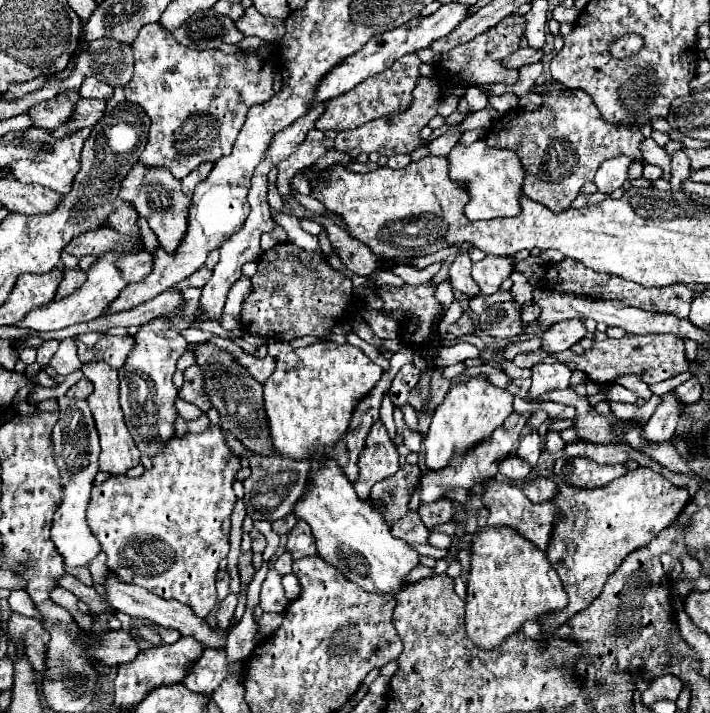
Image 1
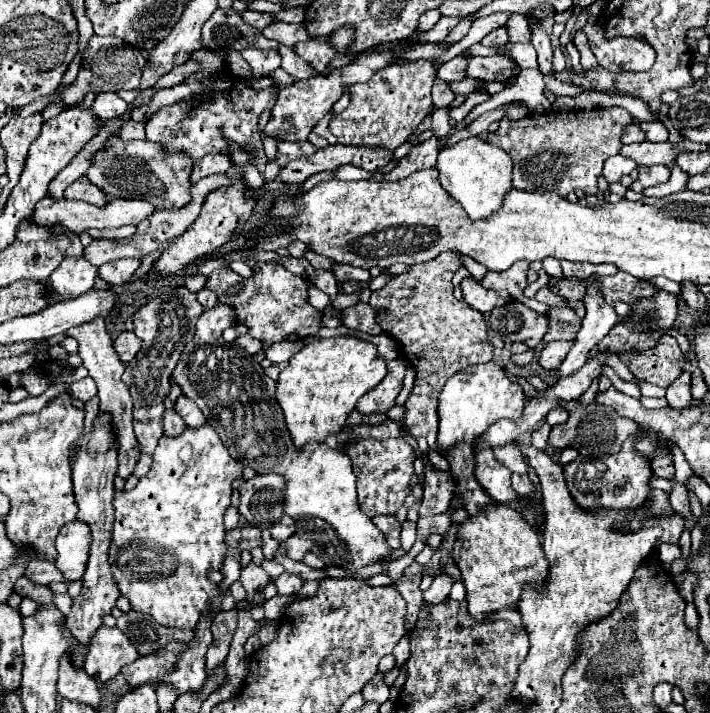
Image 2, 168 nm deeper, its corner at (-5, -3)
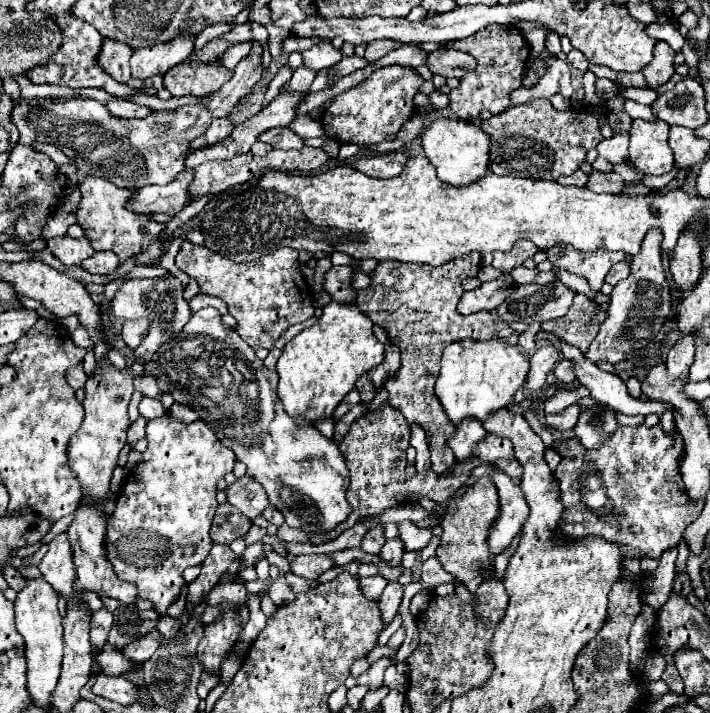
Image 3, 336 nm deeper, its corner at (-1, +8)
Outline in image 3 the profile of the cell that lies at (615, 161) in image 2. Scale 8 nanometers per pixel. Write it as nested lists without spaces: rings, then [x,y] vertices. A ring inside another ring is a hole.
[[[614,133],[610,139],[604,139],[596,149],[598,155],[612,165],[624,163],[628,159],[628,133]]]

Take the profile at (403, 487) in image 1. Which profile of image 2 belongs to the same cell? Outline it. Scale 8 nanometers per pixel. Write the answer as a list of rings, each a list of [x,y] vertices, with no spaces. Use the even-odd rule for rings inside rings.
[[[374,516],[372,522],[380,528],[380,532],[384,532],[384,536],[393,550],[400,548],[401,524],[398,524],[398,520],[394,516]]]

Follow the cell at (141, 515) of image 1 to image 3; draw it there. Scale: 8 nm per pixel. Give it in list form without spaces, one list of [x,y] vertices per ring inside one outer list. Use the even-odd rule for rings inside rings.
[[[172,417],[148,421],[146,441],[148,449],[144,451],[144,459],[126,477],[126,485],[120,489],[116,497],[116,509],[108,521],[106,553],[108,561],[114,567],[114,573],[122,581],[136,585],[138,597],[152,601],[154,611],[158,615],[166,615],[168,607],[180,597],[182,587],[186,585],[182,571],[186,567],[200,565],[214,545],[210,539],[210,525],[218,507],[218,481],[232,471],[236,457],[232,449],[224,447],[216,433],[200,419],[190,425],[180,423]]]

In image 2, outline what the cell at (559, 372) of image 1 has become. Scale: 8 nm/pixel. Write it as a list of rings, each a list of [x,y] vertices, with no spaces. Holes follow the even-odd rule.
[[[590,282],[588,292],[584,296],[586,304],[586,316],[582,320],[582,330],[578,332],[572,350],[568,352],[564,364],[556,370],[556,376],[570,376],[578,368],[582,368],[588,360],[588,354],[594,346],[600,344],[600,340],[610,332],[612,326],[618,324],[618,314],[610,304],[606,304],[602,292],[600,292],[600,282]]]

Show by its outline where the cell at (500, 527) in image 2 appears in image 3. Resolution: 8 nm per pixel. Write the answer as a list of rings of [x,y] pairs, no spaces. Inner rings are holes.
[[[482,477],[456,503],[448,507],[440,523],[444,533],[442,533],[442,541],[436,551],[436,557],[440,559],[442,567],[456,579],[464,581],[464,585],[472,593],[476,593],[476,589],[486,581],[482,575],[484,571],[494,573],[494,557],[488,547],[488,535],[492,525],[498,519],[498,513],[500,513],[498,491],[492,485],[492,481],[488,481],[488,477]]]

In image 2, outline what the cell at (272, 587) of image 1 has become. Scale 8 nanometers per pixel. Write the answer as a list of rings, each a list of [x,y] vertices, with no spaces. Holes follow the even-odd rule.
[[[280,574],[280,578],[276,580],[276,586],[278,586],[278,594],[284,594],[284,596],[292,596],[292,594],[298,594],[300,588],[302,588],[304,580],[296,574]]]

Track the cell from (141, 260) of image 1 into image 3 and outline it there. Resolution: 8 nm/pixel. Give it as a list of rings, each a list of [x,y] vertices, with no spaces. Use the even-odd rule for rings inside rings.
[[[102,251],[102,253],[94,253],[92,257],[88,257],[82,269],[90,273],[98,273],[98,275],[110,275],[116,271],[118,265],[120,265],[120,259],[112,251]]]

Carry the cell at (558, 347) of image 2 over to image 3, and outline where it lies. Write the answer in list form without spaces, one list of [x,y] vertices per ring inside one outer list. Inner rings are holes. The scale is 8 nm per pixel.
[[[544,345],[540,347],[532,357],[530,357],[530,373],[526,387],[530,391],[540,391],[546,385],[546,375],[554,365],[560,361],[560,355],[554,345]]]

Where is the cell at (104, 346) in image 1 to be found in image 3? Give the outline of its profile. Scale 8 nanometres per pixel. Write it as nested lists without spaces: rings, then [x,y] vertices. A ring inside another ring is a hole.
[[[148,319],[124,321],[122,325],[122,339],[130,349],[134,349],[144,339],[144,333],[148,333]]]

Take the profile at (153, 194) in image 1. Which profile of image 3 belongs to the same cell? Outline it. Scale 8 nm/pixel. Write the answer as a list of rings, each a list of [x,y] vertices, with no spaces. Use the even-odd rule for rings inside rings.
[[[258,41],[252,45],[252,53],[236,65],[234,75],[226,81],[212,97],[208,107],[204,105],[186,105],[176,111],[154,111],[144,119],[120,119],[112,117],[104,103],[90,99],[22,99],[12,109],[12,123],[20,131],[22,145],[34,141],[50,143],[58,147],[66,157],[70,157],[82,175],[104,177],[116,187],[138,189],[144,185],[168,185],[180,175],[186,167],[188,145],[192,139],[202,135],[208,125],[218,117],[228,117],[240,97],[248,95],[252,87],[262,77],[260,67],[262,47]],[[92,123],[92,127],[84,127]]]

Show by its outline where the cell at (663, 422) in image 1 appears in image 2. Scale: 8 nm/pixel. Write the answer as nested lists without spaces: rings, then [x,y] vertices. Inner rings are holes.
[[[682,372],[672,386],[666,388],[666,398],[670,402],[672,408],[682,410],[682,408],[690,408],[692,402],[692,394],[690,394],[690,372]]]

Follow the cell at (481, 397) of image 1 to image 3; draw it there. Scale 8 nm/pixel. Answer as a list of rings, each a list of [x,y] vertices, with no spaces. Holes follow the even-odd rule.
[[[496,337],[490,341],[460,339],[444,349],[434,389],[452,425],[460,425],[466,417],[484,421],[488,415],[514,401],[514,393],[524,385],[528,369],[528,357],[516,345]]]

